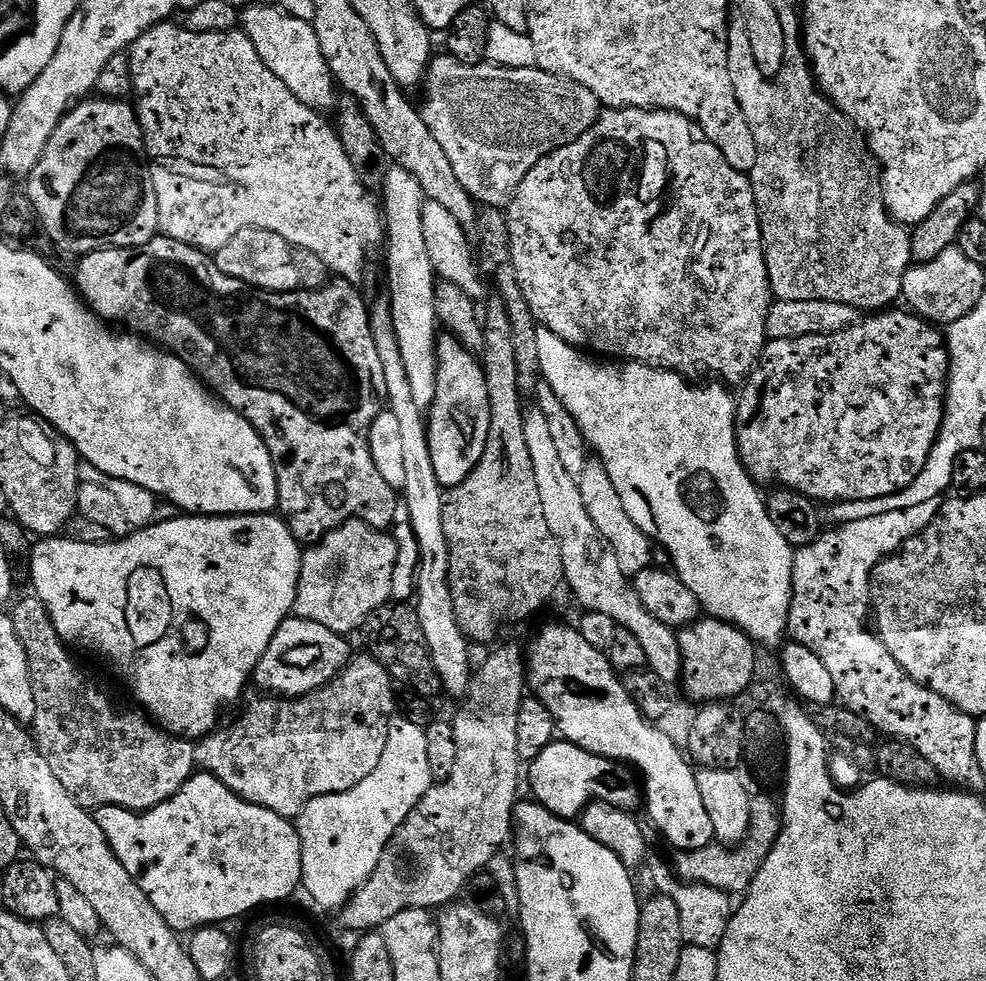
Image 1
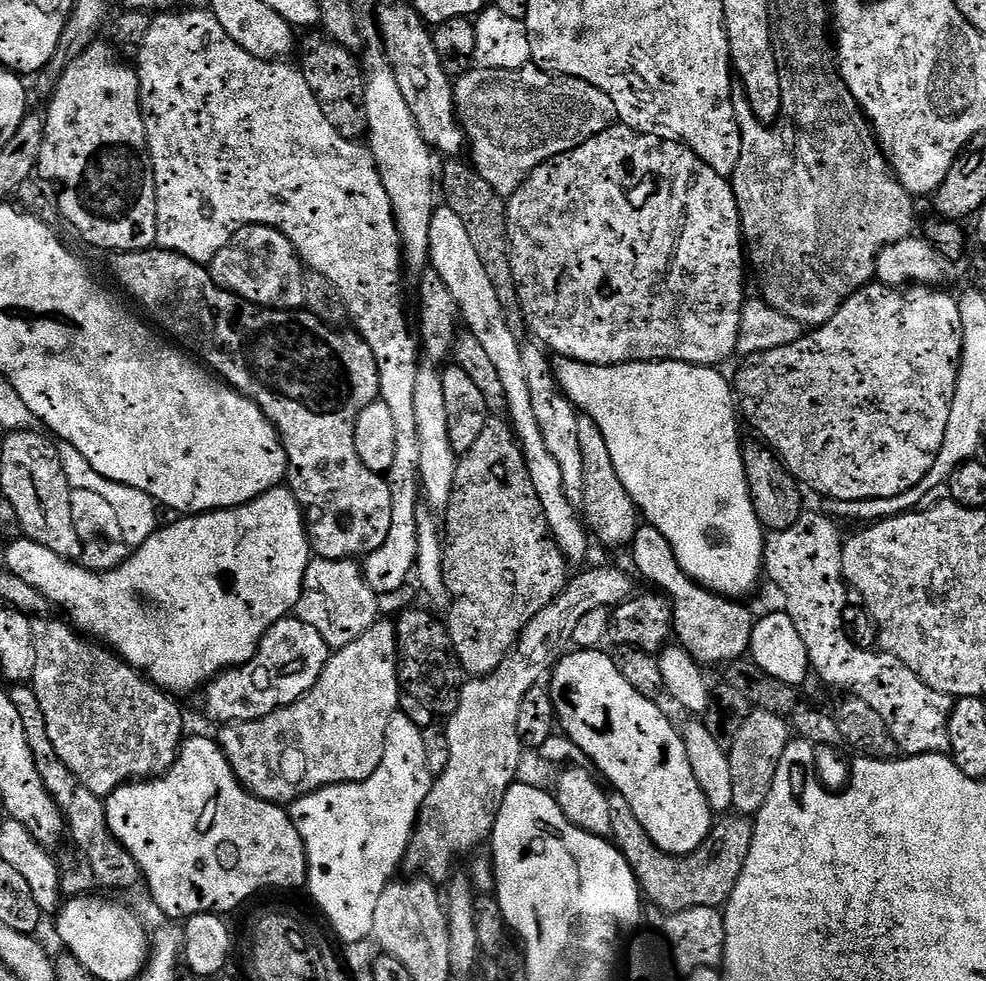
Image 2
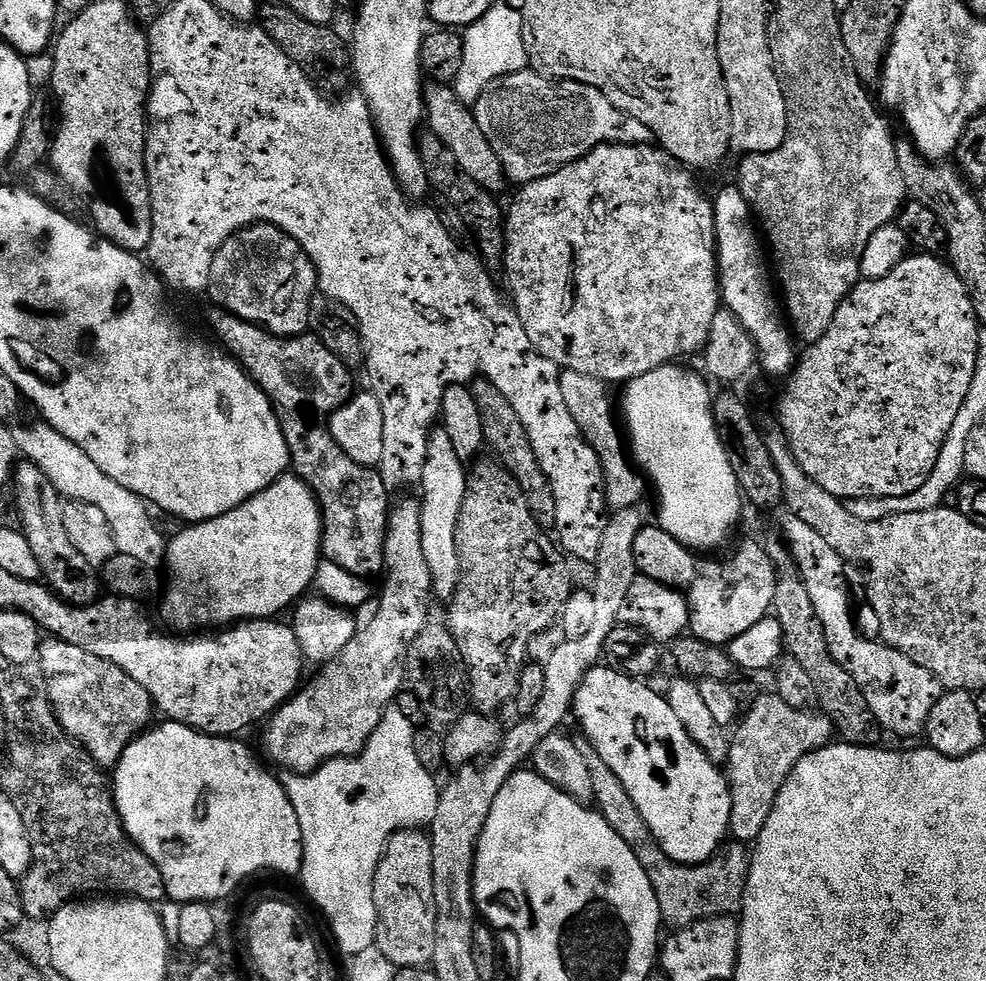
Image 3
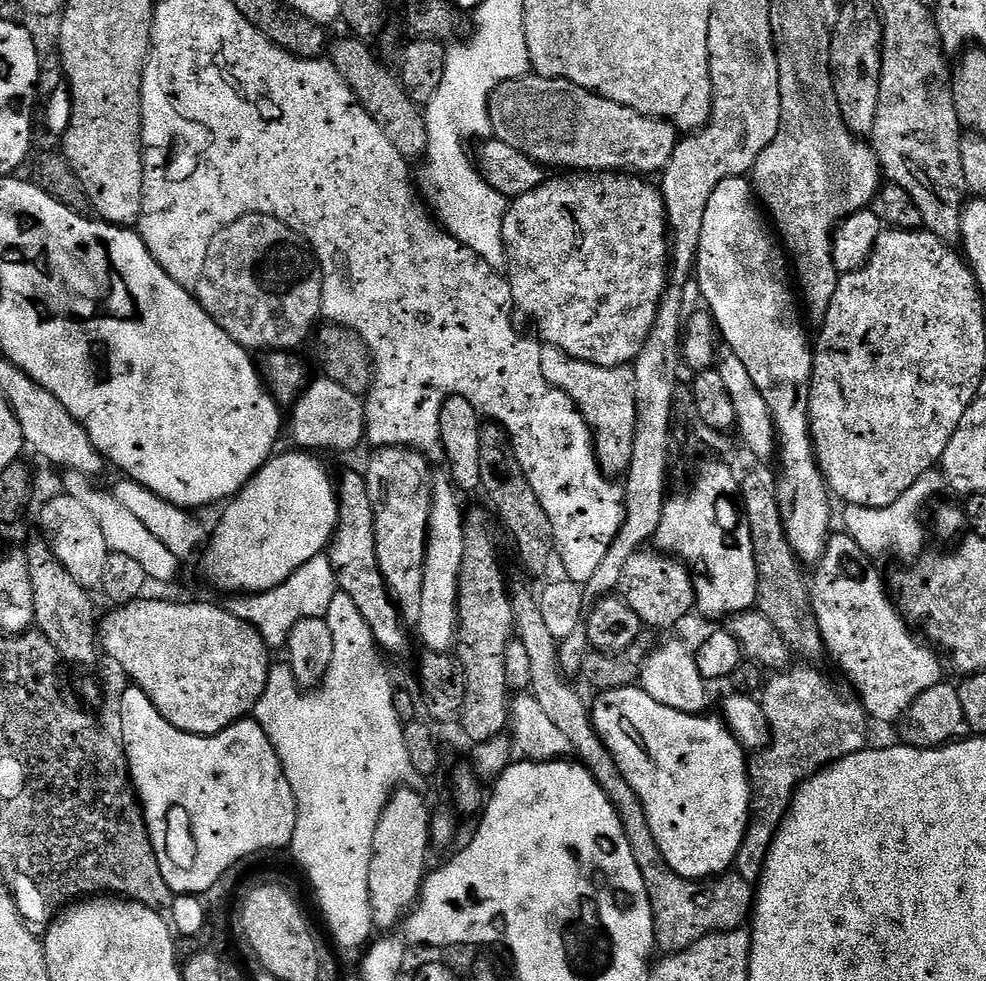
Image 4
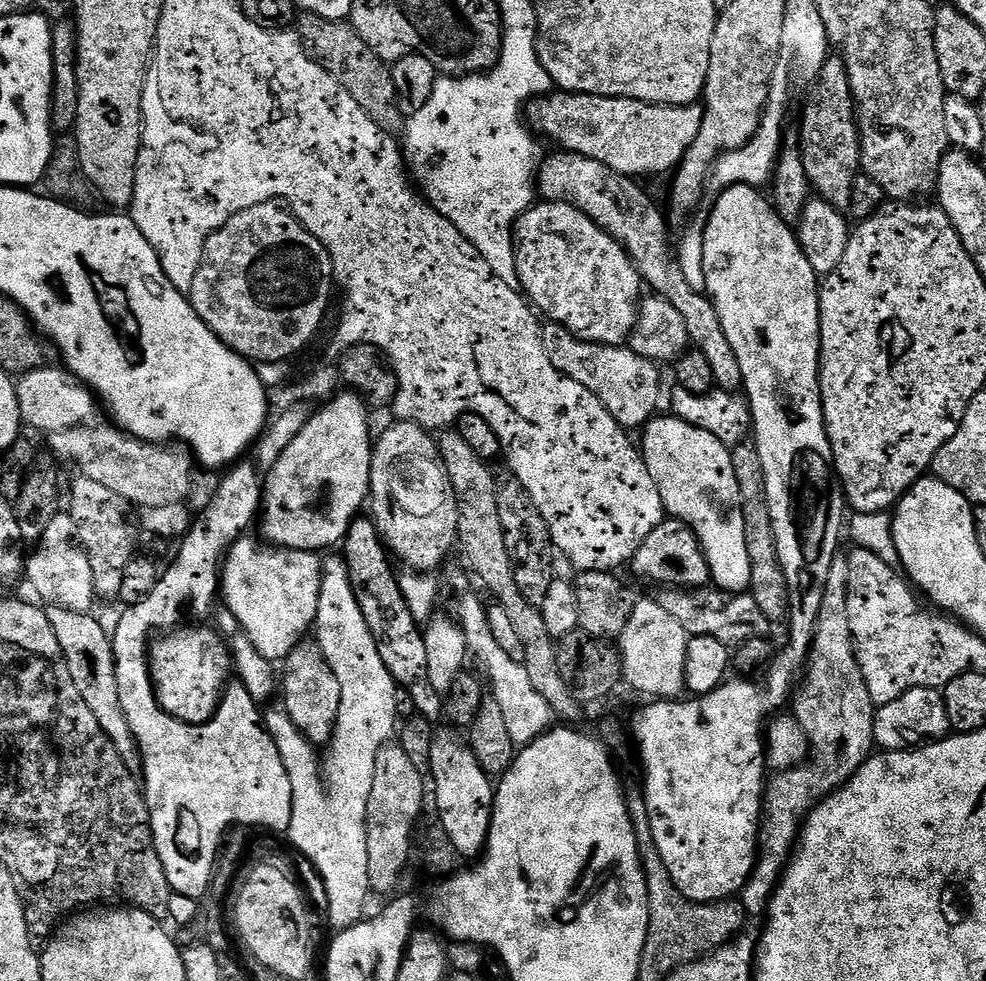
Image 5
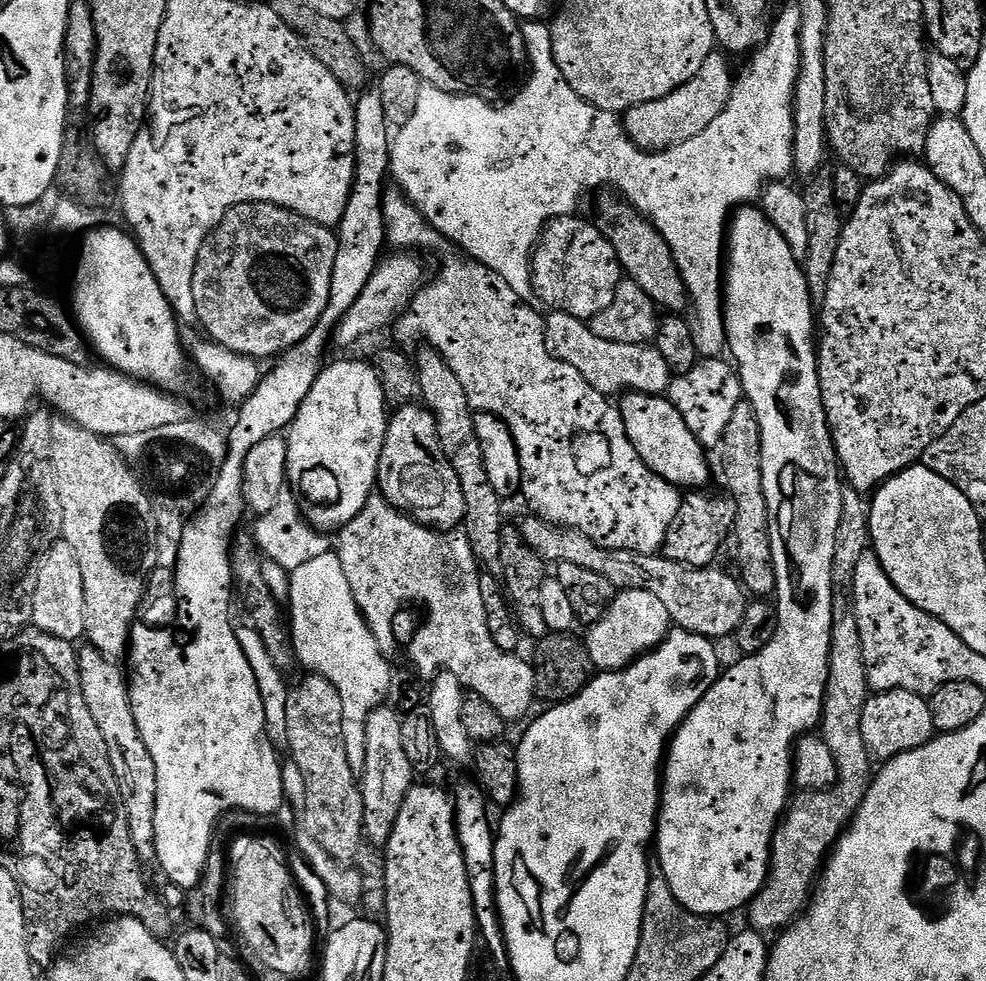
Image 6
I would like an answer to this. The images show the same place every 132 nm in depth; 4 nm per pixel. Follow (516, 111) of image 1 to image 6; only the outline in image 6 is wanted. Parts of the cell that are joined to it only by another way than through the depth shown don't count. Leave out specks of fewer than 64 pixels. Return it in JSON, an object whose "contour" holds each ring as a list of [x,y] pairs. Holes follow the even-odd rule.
{"contour":[[[713,50],[706,58],[702,70],[690,82],[678,86],[678,90],[666,98],[639,104],[623,113],[622,123],[631,140],[647,152],[660,152],[702,134],[702,130],[706,130],[706,126],[710,126],[710,122],[714,122],[714,118],[726,110],[732,97],[734,71],[727,59],[729,57],[723,51]]]}

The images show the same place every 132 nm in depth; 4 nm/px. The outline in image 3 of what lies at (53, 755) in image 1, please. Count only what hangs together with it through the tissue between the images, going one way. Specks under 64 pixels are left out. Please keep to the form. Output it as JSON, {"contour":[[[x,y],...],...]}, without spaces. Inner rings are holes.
{"contour":[[[45,639],[40,645],[38,663],[46,678],[48,700],[64,733],[99,767],[115,769],[126,746],[153,723],[150,694],[126,670],[118,670],[114,662],[94,658],[94,654],[82,650],[82,646],[70,646],[70,642]]]}

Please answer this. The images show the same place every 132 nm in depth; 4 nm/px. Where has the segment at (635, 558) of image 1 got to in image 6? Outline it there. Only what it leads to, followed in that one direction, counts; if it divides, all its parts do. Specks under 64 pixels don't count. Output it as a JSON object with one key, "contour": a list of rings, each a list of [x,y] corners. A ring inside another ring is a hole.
{"contour":[[[549,311],[544,321],[544,341],[550,355],[574,366],[574,370],[594,386],[594,390],[609,398],[630,392],[664,394],[672,380],[674,384],[674,374],[670,366],[666,366],[666,358],[662,358],[652,344],[606,342],[606,338],[598,338],[591,326],[574,318],[574,314]]]}

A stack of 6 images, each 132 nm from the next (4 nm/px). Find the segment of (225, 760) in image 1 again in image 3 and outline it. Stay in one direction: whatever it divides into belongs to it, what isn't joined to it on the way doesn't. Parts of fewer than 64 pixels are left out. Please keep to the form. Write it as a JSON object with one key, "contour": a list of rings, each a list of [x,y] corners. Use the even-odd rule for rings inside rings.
{"contour":[[[400,500],[391,505],[388,513],[388,533],[384,535],[384,589],[378,592],[378,607],[371,620],[350,638],[350,642],[329,664],[323,665],[312,681],[305,683],[287,704],[277,708],[268,717],[264,728],[264,752],[280,768],[289,773],[314,772],[328,760],[340,756],[359,756],[370,734],[384,717],[384,711],[393,707],[394,701],[406,684],[408,651],[430,623],[428,599],[433,599],[432,579],[426,566],[426,554],[422,554],[422,518],[420,501]]]}

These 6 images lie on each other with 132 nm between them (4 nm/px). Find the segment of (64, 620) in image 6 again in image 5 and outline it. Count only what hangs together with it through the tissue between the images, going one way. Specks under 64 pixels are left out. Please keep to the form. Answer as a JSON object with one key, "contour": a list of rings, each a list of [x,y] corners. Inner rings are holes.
{"contour":[[[57,514],[50,526],[46,526],[35,548],[36,553],[33,556],[31,553],[26,560],[26,580],[32,583],[33,590],[41,596],[39,599],[54,608],[91,613],[92,603],[98,600],[94,570],[90,570],[90,558],[80,547],[72,515]]]}

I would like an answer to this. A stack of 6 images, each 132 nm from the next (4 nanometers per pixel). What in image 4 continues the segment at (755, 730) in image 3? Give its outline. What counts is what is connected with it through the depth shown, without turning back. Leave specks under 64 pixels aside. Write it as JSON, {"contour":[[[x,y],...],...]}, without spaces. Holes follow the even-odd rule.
{"contour":[[[789,666],[783,669],[779,674],[773,675],[771,677],[772,681],[770,681],[769,684],[767,681],[767,683],[763,685],[762,691],[758,696],[760,709],[764,712],[764,717],[768,723],[770,739],[763,748],[759,749],[759,751],[753,755],[756,757],[751,757],[751,759],[748,760],[748,785],[752,791],[752,806],[748,810],[748,820],[744,830],[744,837],[738,846],[738,854],[736,855],[736,862],[734,865],[735,875],[741,876],[747,884],[751,885],[755,885],[757,881],[759,881],[760,874],[764,869],[764,863],[768,857],[768,851],[772,848],[772,839],[776,836],[776,831],[779,830],[780,824],[783,822],[784,816],[788,812],[788,807],[792,805],[792,798],[796,794],[796,789],[799,788],[805,780],[811,778],[815,772],[821,772],[823,768],[828,767],[828,765],[834,763],[835,760],[841,760],[855,752],[863,752],[870,744],[870,740],[868,740],[868,724],[870,725],[870,717],[868,713],[864,711],[864,705],[853,699],[851,695],[849,695],[850,697],[843,696],[842,693],[838,692],[835,686],[832,685],[818,669],[816,669],[816,666],[800,666],[804,668],[796,667],[797,666]]]}

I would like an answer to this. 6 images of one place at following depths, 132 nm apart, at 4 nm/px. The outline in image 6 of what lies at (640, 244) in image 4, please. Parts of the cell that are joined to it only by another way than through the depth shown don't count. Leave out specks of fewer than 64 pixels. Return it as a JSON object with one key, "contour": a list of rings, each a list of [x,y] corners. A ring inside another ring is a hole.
{"contour":[[[576,214],[559,216],[557,220],[550,220],[540,233],[539,245],[532,253],[532,285],[541,305],[549,304],[549,309],[590,322],[614,302],[622,269],[612,242],[591,219],[579,220],[578,217]]]}

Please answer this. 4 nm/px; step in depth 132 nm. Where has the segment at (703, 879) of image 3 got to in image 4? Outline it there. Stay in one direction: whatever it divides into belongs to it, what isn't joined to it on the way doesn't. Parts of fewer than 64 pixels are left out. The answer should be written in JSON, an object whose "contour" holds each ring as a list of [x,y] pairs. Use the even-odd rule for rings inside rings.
{"contour":[[[520,588],[511,593],[511,602],[515,635],[522,646],[526,646],[526,654],[530,658],[531,695],[535,696],[538,706],[542,706],[542,711],[554,721],[554,726],[558,726],[558,730],[562,730],[562,734],[570,738],[575,759],[596,779],[622,822],[626,842],[630,842],[634,862],[638,862],[638,870],[642,870],[642,882],[646,882],[646,894],[650,898],[654,918],[656,948],[664,954],[681,952],[715,932],[743,929],[749,923],[754,907],[753,885],[747,884],[741,876],[735,874],[725,874],[710,880],[687,880],[672,871],[650,834],[650,826],[646,822],[646,814],[640,805],[638,794],[634,794],[630,782],[626,782],[610,750],[596,733],[589,705],[586,700],[584,704],[583,698],[568,685],[571,684],[569,677],[560,669],[558,642],[542,619],[539,599]]]}

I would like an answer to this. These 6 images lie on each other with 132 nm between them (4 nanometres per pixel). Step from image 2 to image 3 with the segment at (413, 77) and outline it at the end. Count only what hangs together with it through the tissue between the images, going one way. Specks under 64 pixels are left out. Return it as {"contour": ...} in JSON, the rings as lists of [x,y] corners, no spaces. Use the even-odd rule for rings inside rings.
{"contour":[[[444,82],[429,83],[424,88],[424,115],[427,131],[434,133],[442,142],[446,142],[450,154],[454,154],[454,162],[458,162],[460,169],[478,186],[493,194],[500,194],[504,187],[509,187],[510,181],[504,173],[502,162],[498,162],[498,154],[494,154],[490,142],[486,142],[486,134],[478,130],[478,122],[471,107],[456,96],[455,87]]]}

